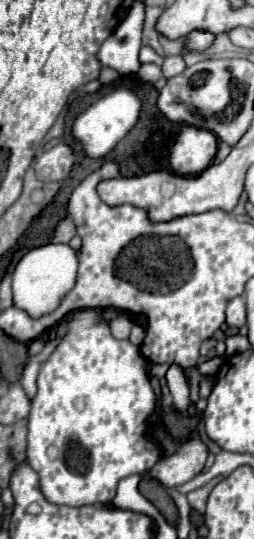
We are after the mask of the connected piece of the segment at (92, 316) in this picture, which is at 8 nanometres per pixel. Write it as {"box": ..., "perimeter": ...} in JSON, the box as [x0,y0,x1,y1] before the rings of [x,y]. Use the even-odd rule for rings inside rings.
{"box":[27,310,159,506],"perimeter":[[[79,310],[71,314],[69,320],[69,330],[63,338],[63,342],[55,348],[55,352],[49,356],[49,360],[41,366],[39,378],[37,378],[37,396],[31,402],[31,414],[29,414],[29,456],[27,462],[29,466],[39,474],[41,480],[41,490],[45,498],[53,504],[65,504],[65,506],[85,506],[85,504],[95,504],[95,502],[111,502],[115,498],[115,490],[121,478],[131,476],[131,474],[145,474],[153,468],[153,464],[159,460],[159,448],[157,444],[149,438],[147,434],[147,418],[151,416],[155,408],[155,392],[151,390],[147,370],[145,370],[145,360],[139,352],[137,346],[133,346],[129,340],[115,340],[111,336],[109,324],[101,320],[99,310]]]}

